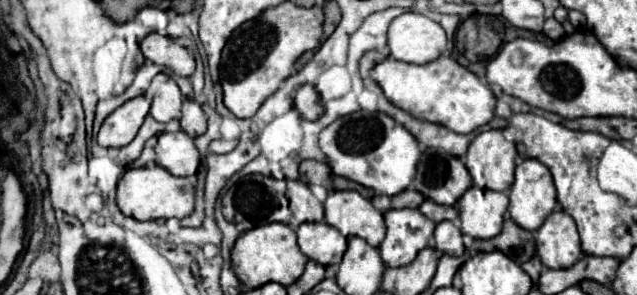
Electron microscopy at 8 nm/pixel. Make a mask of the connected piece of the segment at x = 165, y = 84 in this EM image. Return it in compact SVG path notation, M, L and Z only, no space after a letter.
M159 73L153 79L153 101L151 101L151 115L159 121L159 123L169 123L171 119L179 119L181 117L181 103L183 103L183 95L177 87L177 83L165 75Z

